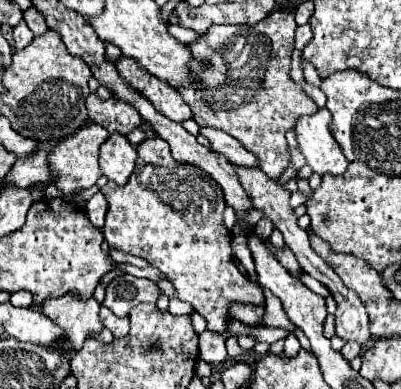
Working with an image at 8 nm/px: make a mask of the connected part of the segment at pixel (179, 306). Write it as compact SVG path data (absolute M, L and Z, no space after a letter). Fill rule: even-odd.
M171 297L171 299L169 299L169 311L171 311L173 315L189 315L189 313L193 313L193 307L191 307L189 303L177 299L177 297Z

